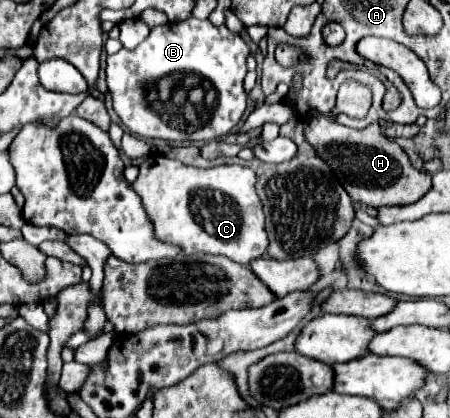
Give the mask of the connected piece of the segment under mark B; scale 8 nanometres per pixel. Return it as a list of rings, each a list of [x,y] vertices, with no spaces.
[[[190,18],[156,26],[134,50],[122,48],[118,54],[106,58],[106,80],[114,100],[114,112],[120,116],[122,124],[140,138],[162,138],[172,142],[206,142],[220,138],[240,122],[246,108],[242,84],[248,56],[250,48],[238,34],[232,34],[226,26],[216,28],[210,20]]]

